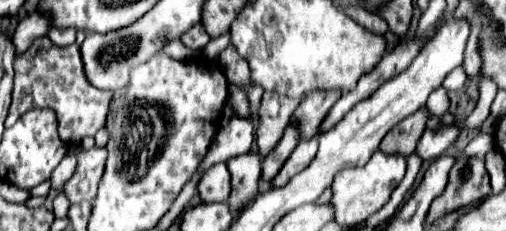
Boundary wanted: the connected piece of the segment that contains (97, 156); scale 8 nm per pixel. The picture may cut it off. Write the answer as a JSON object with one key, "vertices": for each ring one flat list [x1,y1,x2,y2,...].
{"vertices":[[92,147,88,151,80,151,78,155,78,169,72,179,64,185,64,193,70,203,92,201,98,191,98,183,104,175,104,163,108,157,106,147]]}

